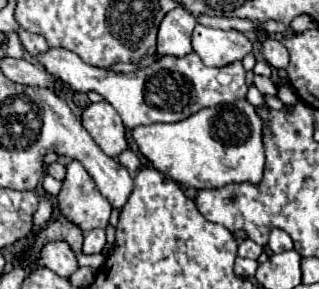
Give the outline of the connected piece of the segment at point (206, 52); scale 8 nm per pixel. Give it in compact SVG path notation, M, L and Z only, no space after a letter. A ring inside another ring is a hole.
M197 23L192 31L192 49L208 67L222 67L230 61L242 59L248 51L252 51L252 45L236 29L222 31ZM238 39L242 39L242 45Z

